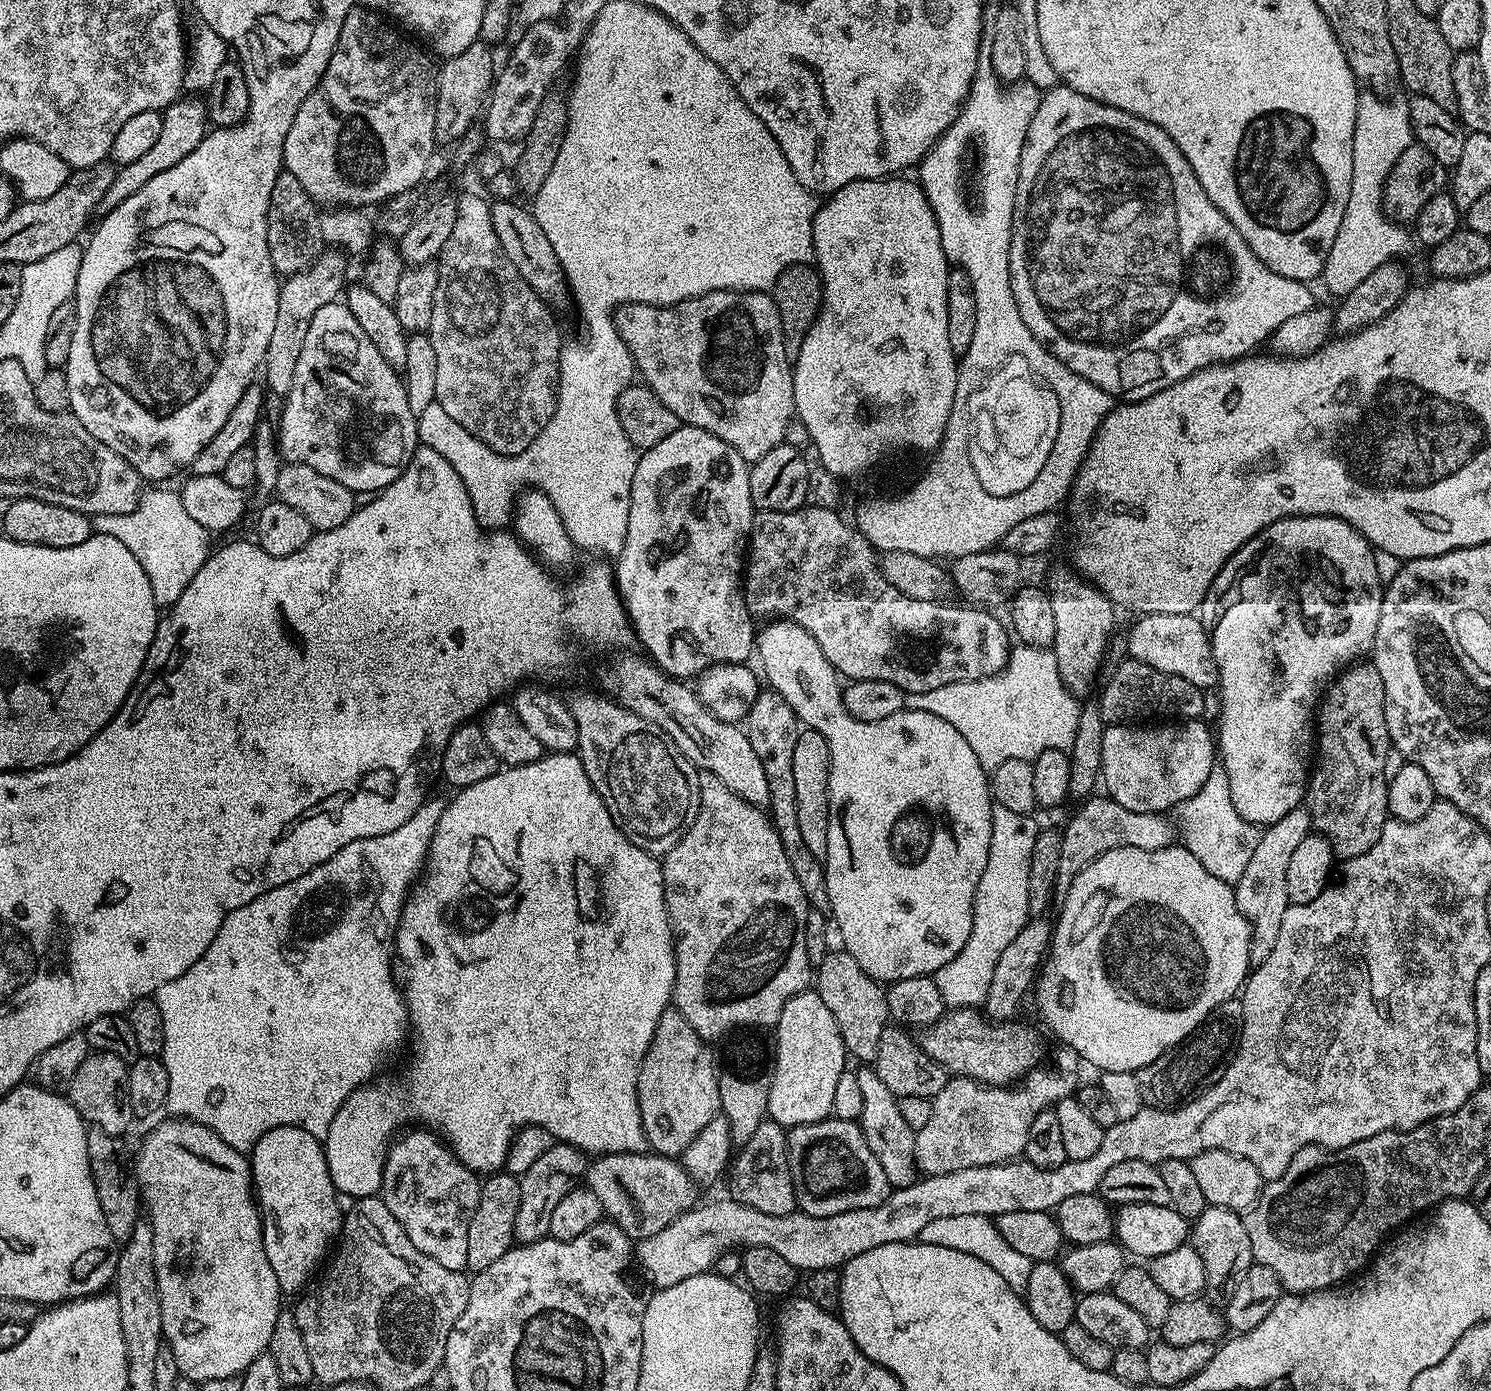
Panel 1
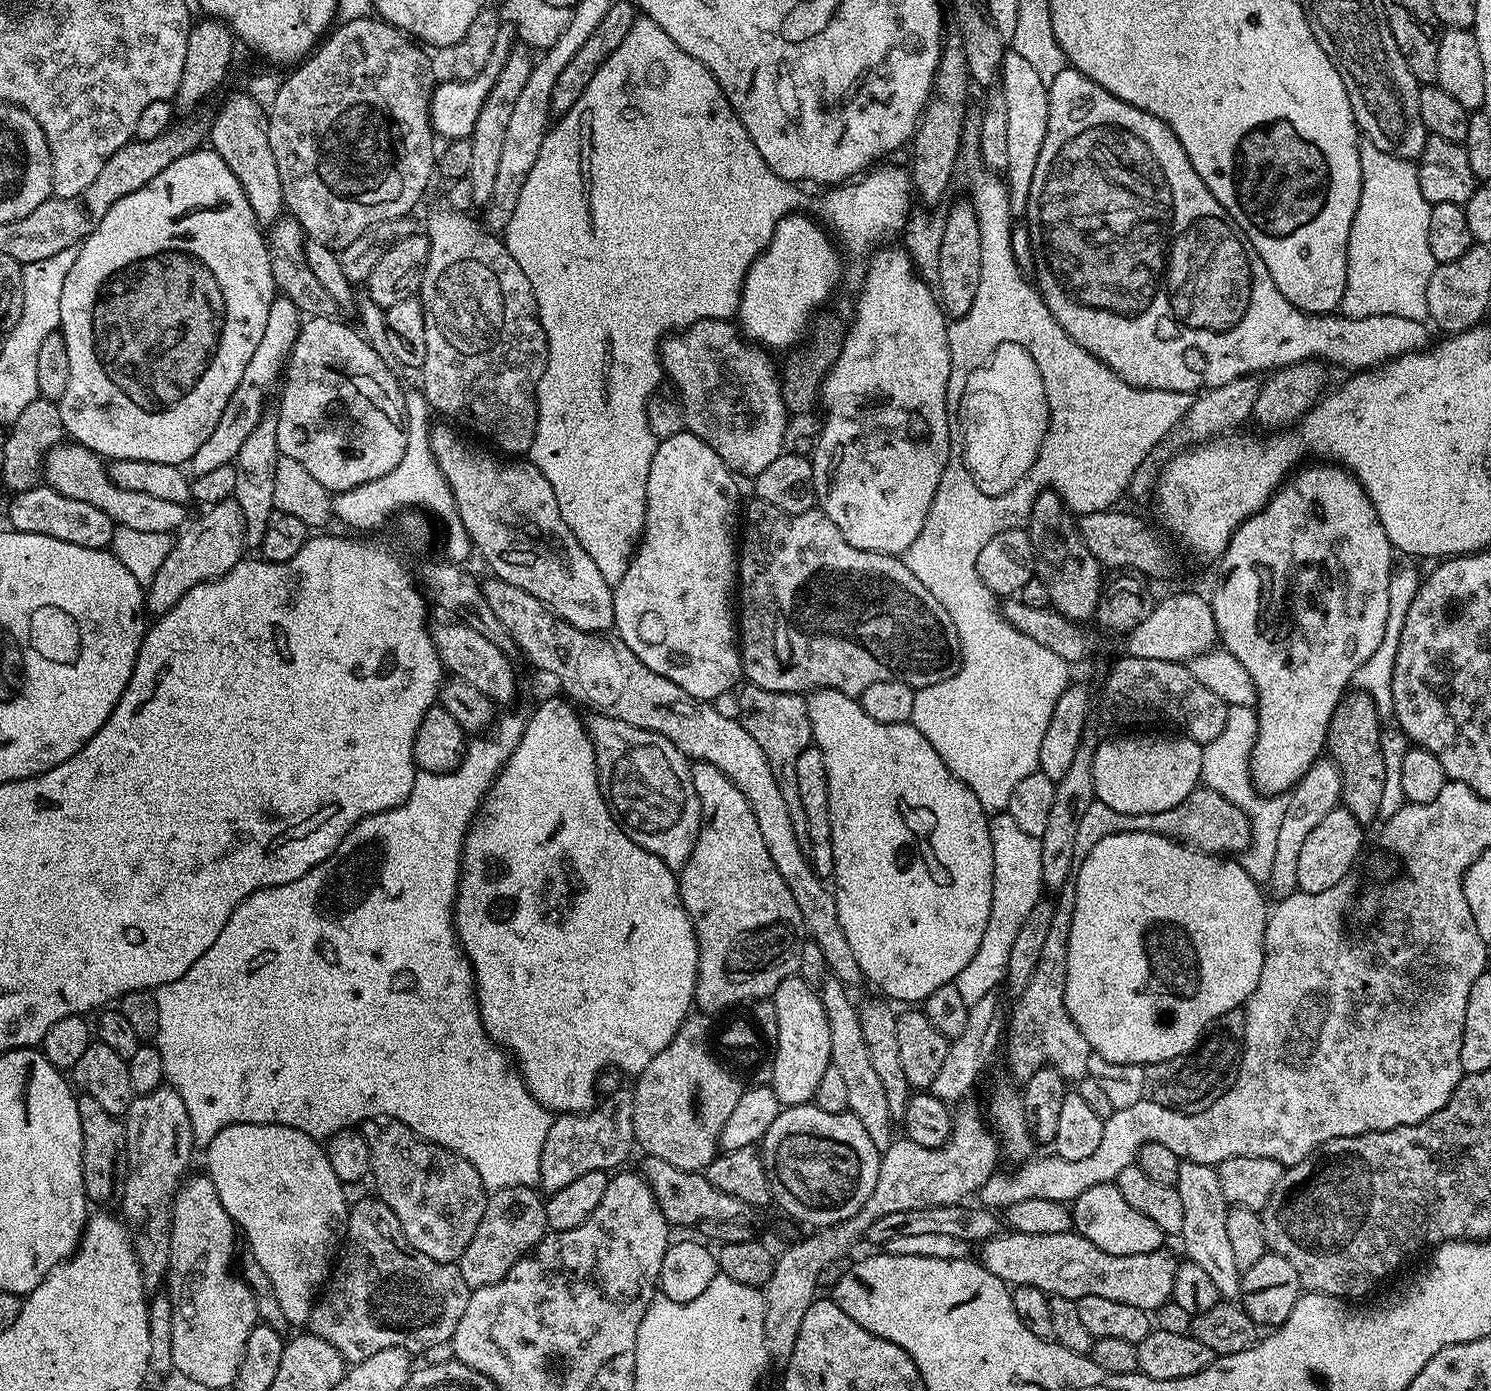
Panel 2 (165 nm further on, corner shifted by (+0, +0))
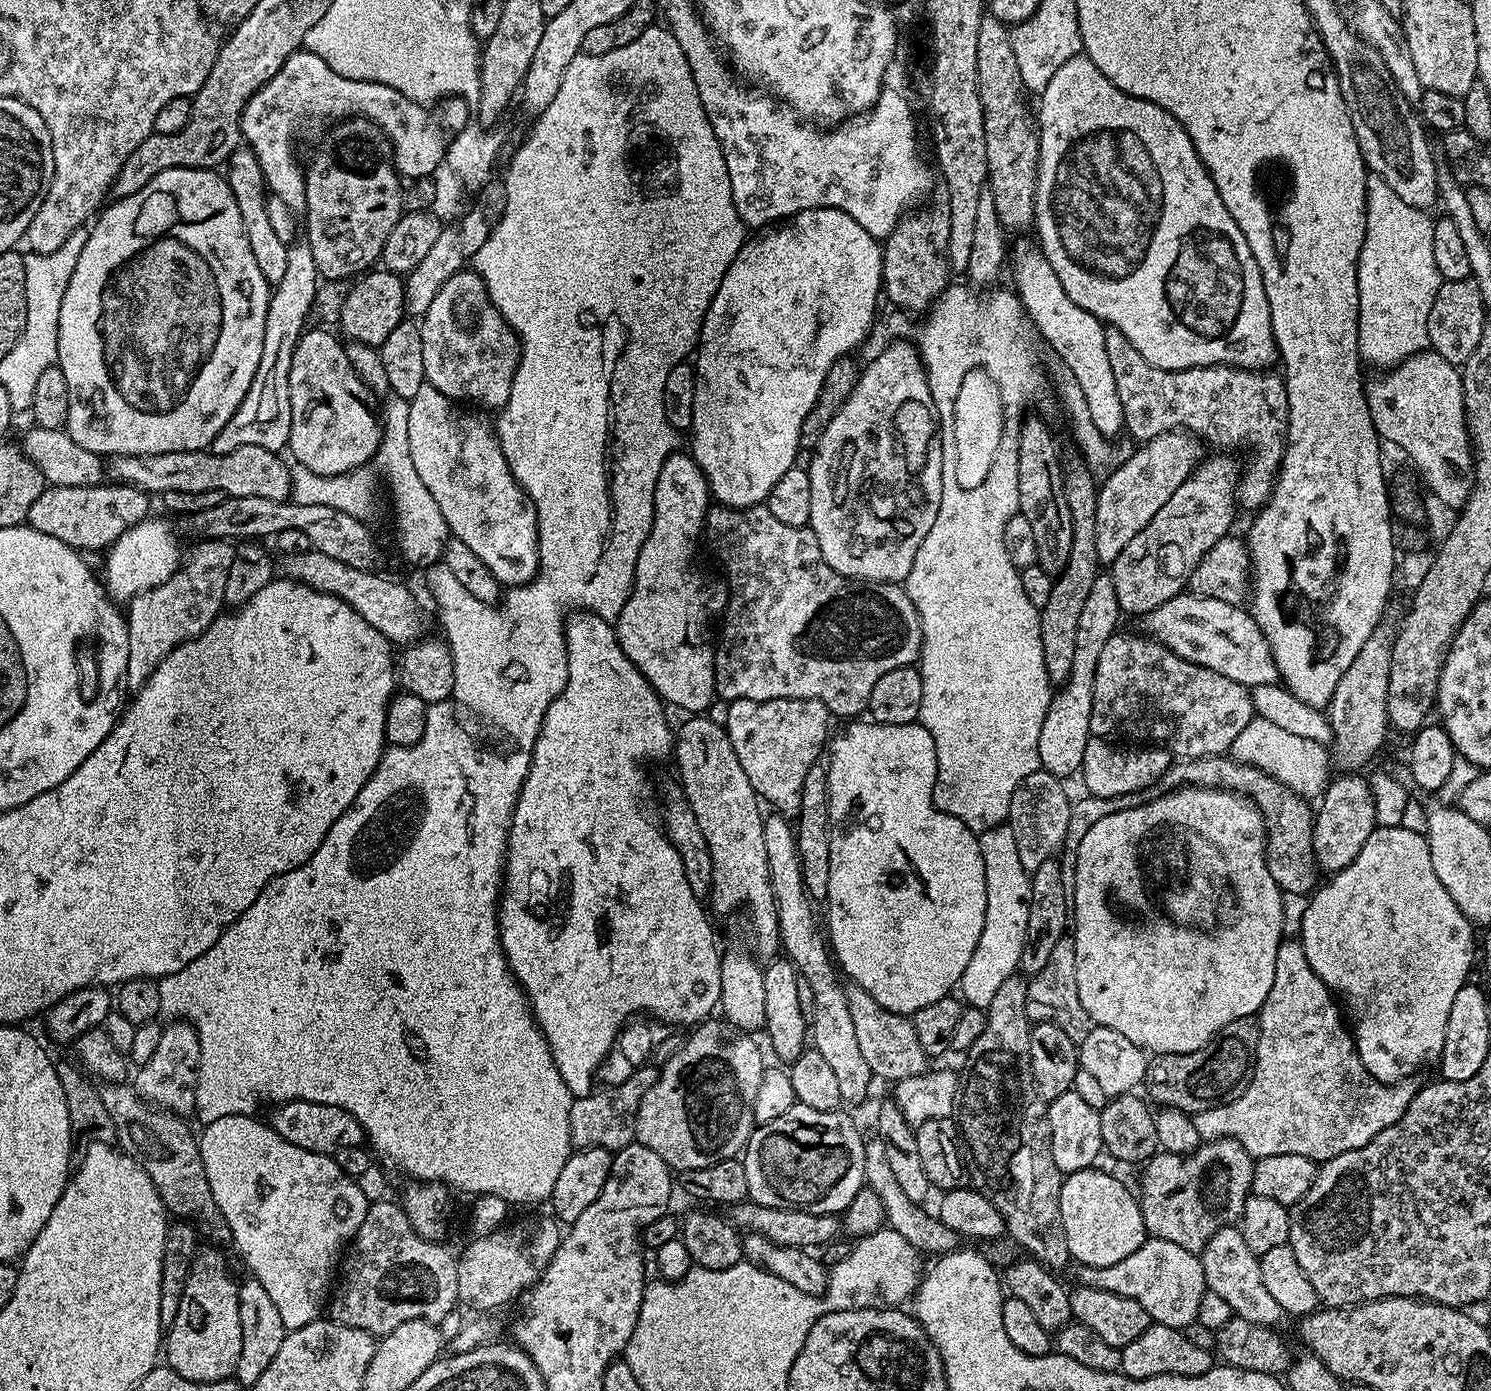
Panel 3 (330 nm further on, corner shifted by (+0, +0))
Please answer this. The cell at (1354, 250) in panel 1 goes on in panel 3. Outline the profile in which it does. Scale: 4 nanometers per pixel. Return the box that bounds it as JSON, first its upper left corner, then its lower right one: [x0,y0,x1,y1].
[1356,175,1441,370]

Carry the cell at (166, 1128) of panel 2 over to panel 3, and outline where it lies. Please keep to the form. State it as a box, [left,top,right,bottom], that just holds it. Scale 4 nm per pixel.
[134,1022,200,1118]

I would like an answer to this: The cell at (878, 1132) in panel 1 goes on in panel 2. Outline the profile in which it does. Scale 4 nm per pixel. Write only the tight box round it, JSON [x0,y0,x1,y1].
[819,978,894,1154]

